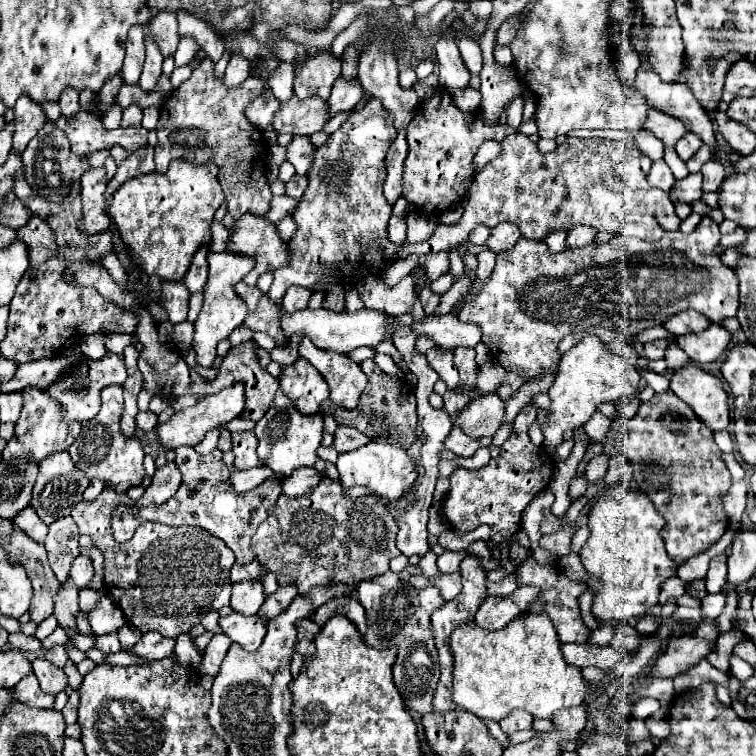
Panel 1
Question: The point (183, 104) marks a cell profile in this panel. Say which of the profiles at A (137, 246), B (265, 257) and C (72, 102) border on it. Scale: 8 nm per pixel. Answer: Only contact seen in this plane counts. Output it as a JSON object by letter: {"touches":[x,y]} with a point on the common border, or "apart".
{"A":{"touches":[199,163]},"B":{"touches":[244,215]},"C":"apart"}

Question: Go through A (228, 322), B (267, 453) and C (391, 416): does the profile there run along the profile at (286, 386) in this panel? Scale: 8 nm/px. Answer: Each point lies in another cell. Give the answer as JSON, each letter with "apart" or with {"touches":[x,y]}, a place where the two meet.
{"A":"apart","B":{"touches":[305,413]},"C":{"touches":[321,404]}}

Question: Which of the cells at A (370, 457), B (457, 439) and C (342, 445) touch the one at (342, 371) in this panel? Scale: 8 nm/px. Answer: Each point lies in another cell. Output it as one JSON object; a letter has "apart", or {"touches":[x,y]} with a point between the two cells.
{"A":"apart","B":"apart","C":"apart"}

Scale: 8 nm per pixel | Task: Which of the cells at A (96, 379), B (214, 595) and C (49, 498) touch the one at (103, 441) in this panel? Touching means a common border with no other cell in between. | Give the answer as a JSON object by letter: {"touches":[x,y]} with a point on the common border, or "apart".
{"A":{"touches":[100,400]},"B":{"touches":[116,491]},"C":{"touches":[76,467]}}

